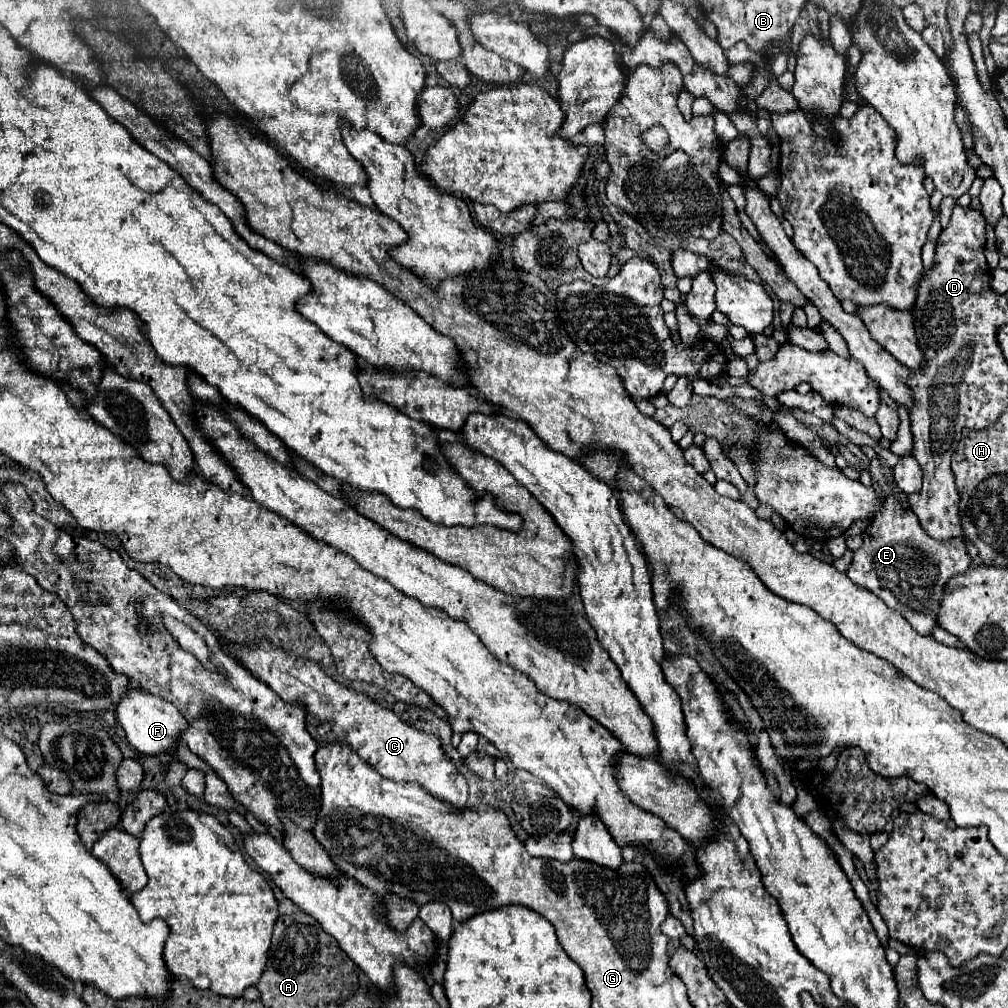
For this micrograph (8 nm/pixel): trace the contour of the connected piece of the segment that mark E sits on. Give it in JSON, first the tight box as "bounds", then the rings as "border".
{"bounds":[848,497,972,635],"border":[[[894,497],[884,499],[884,509],[862,533],[862,547],[854,551],[848,577],[852,583],[878,595],[890,609],[898,611],[918,633],[932,635],[938,625],[938,609],[946,583],[954,575],[968,571],[972,559],[962,539],[934,541],[910,509],[904,509]]]}

